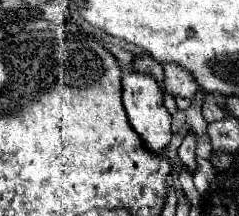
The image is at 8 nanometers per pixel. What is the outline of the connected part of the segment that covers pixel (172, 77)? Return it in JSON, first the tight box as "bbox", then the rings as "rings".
{"bbox":[164,64,198,98],"rings":[[[166,64],[164,66],[164,90],[170,92],[174,98],[182,96],[182,98],[192,98],[198,92],[198,84],[194,80],[194,76],[180,64]]]}

